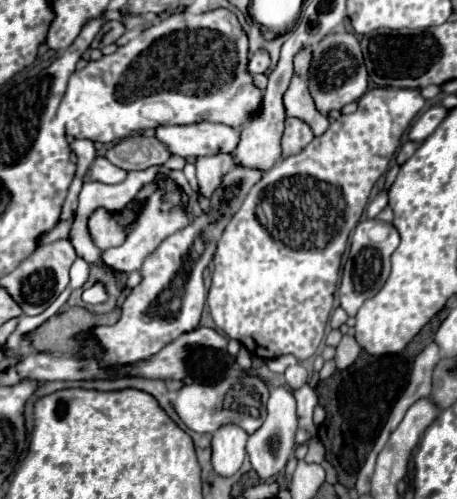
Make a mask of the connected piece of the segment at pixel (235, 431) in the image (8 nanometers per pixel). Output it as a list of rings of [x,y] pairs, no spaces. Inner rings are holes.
[[[222,425],[214,433],[214,439],[212,439],[212,465],[214,465],[214,471],[218,475],[228,477],[228,475],[234,475],[240,469],[240,465],[246,457],[246,451],[244,451],[246,441],[248,441],[248,433],[238,425]]]

